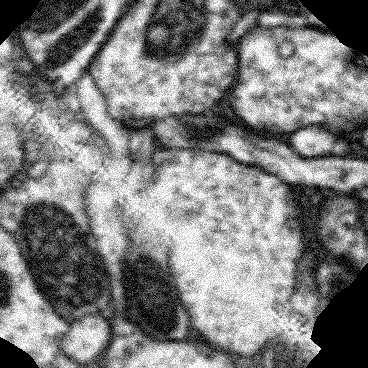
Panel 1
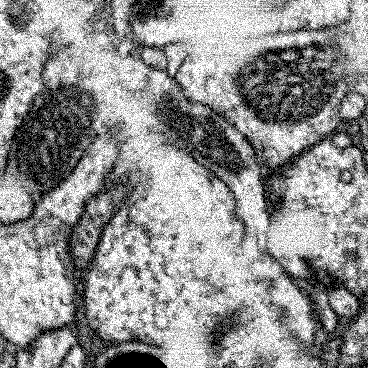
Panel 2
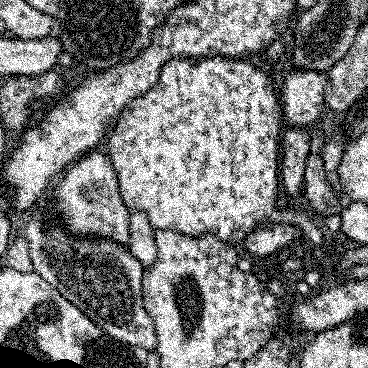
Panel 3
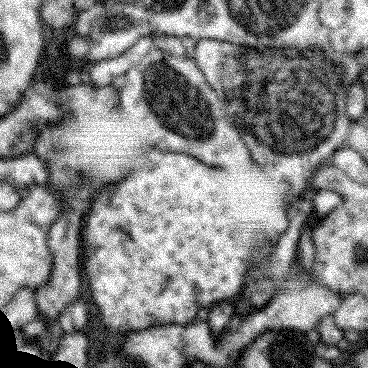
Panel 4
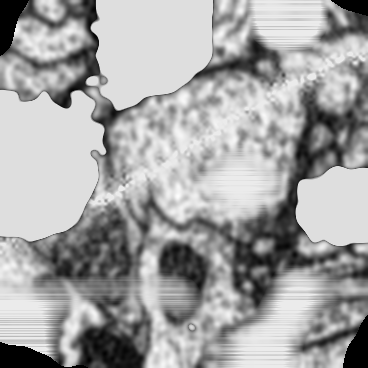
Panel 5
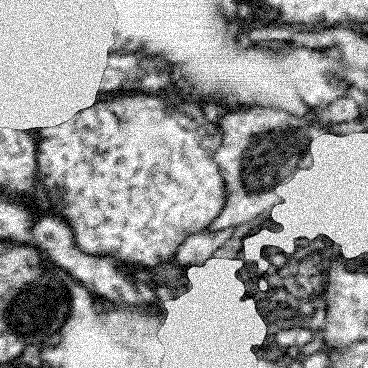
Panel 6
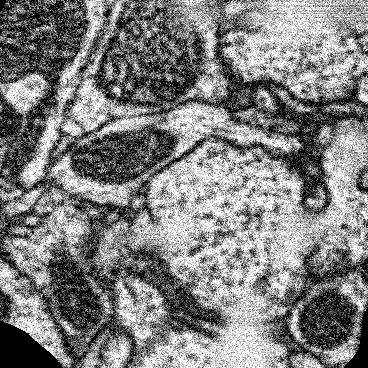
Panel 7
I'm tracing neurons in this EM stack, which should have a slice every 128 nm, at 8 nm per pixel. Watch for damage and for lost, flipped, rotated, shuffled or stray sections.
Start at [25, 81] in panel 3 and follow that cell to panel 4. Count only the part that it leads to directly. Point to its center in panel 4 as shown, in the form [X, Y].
[358, 223]

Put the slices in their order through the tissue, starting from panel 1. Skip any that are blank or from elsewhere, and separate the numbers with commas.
1, 2, 7, 4, 6, 5, 3

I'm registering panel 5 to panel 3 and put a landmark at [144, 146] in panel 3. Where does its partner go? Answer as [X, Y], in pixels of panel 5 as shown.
[139, 148]

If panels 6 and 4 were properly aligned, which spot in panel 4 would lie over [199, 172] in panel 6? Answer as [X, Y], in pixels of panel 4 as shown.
[174, 168]

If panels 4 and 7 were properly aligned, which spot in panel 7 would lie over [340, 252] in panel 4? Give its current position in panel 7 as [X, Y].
[313, 72]

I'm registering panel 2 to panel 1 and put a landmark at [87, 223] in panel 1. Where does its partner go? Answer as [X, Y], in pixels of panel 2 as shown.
[100, 131]

